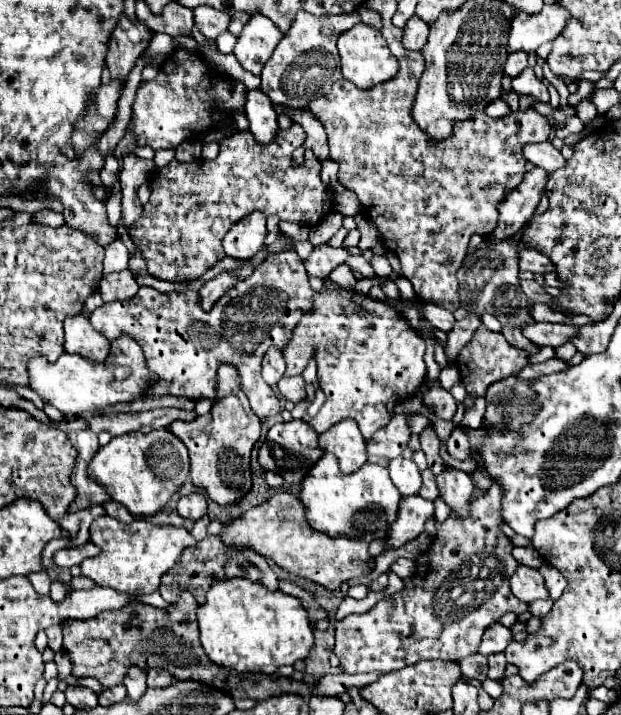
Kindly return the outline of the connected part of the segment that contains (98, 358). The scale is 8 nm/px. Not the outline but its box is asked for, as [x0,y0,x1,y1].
[63,314,111,362]

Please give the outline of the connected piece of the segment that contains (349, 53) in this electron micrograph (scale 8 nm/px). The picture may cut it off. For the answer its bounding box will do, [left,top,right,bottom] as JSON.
[337,24,399,90]

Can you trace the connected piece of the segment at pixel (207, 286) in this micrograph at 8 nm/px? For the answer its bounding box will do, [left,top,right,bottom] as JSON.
[199,274,235,310]

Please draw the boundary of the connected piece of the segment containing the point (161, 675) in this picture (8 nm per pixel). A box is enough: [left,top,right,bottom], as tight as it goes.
[147,670,173,688]

